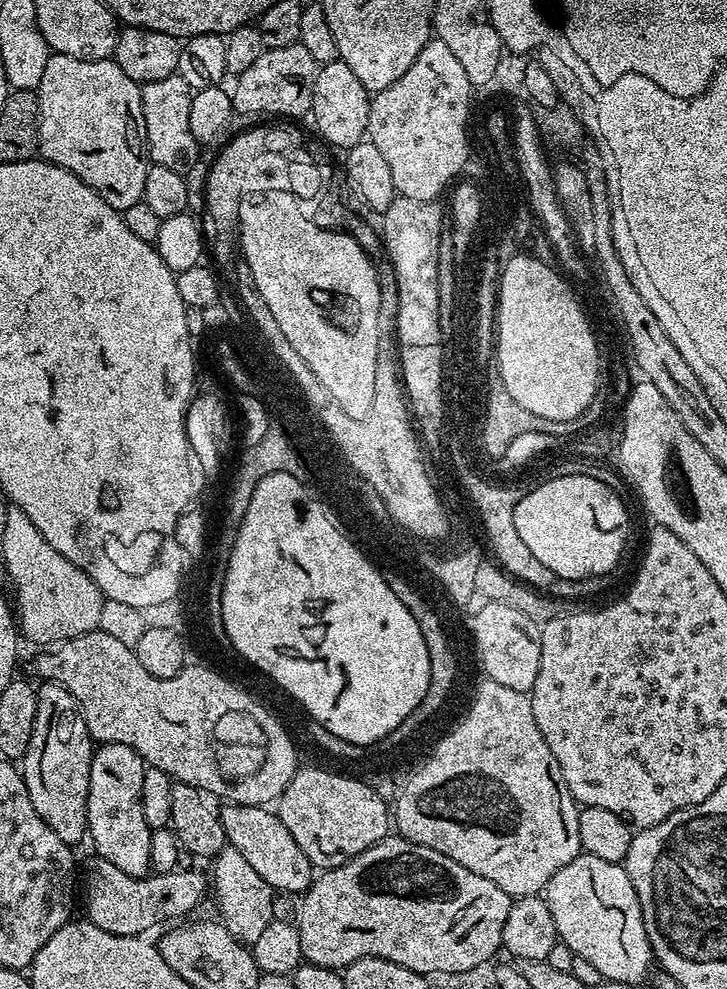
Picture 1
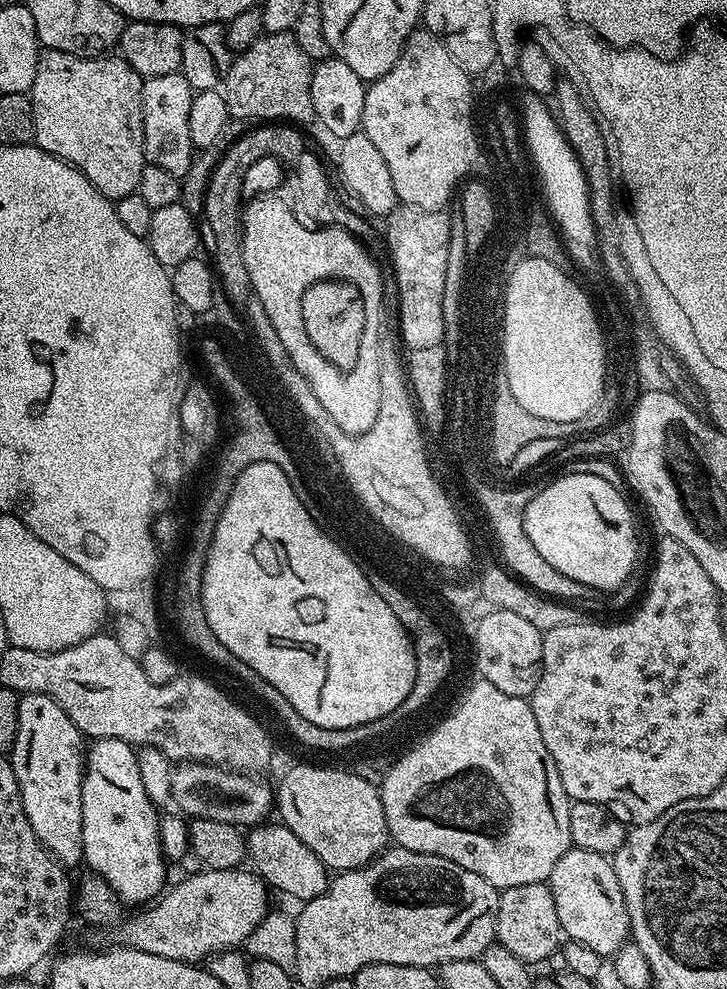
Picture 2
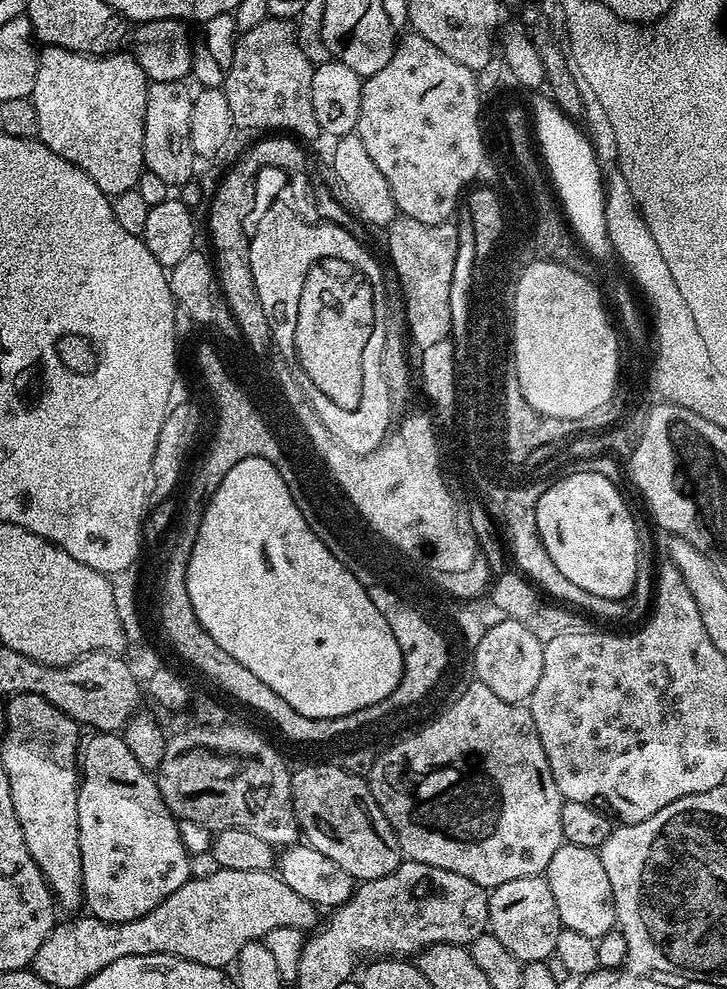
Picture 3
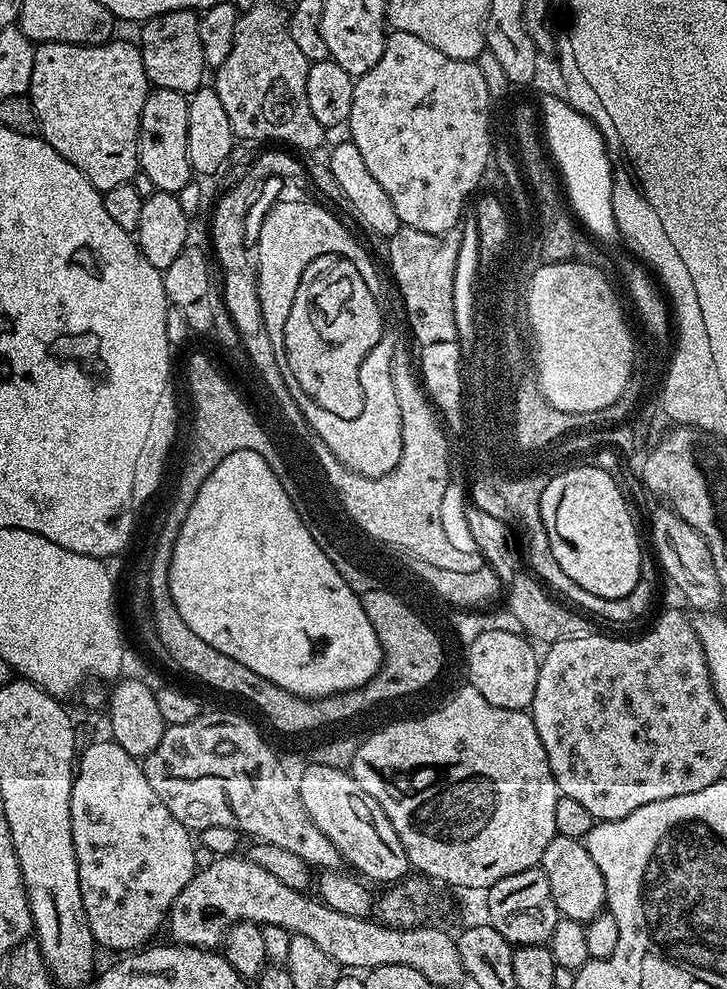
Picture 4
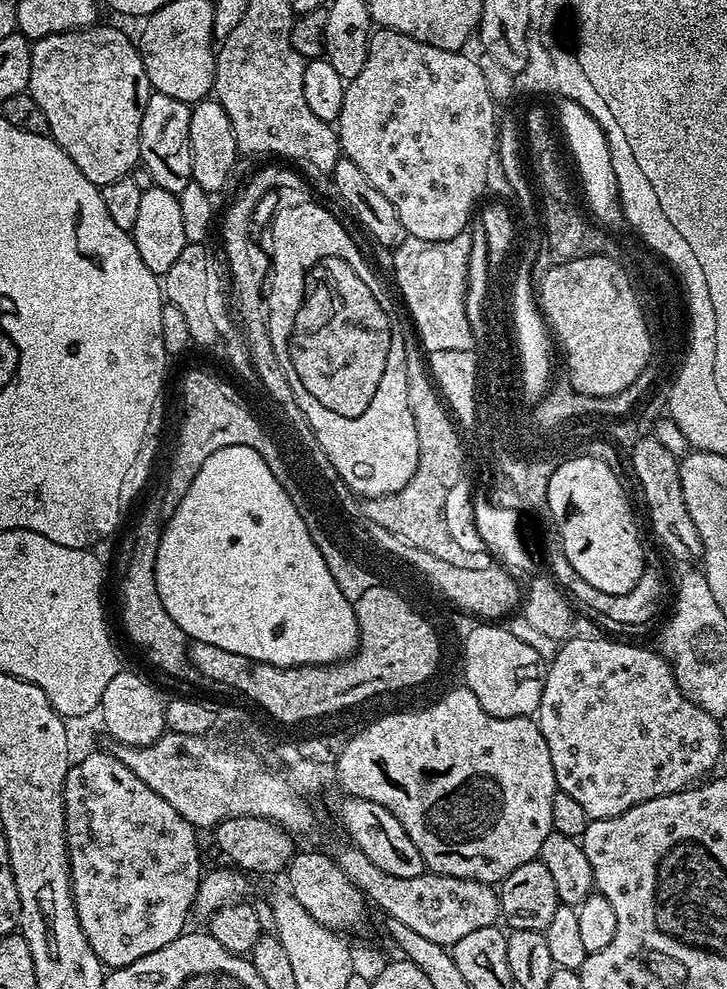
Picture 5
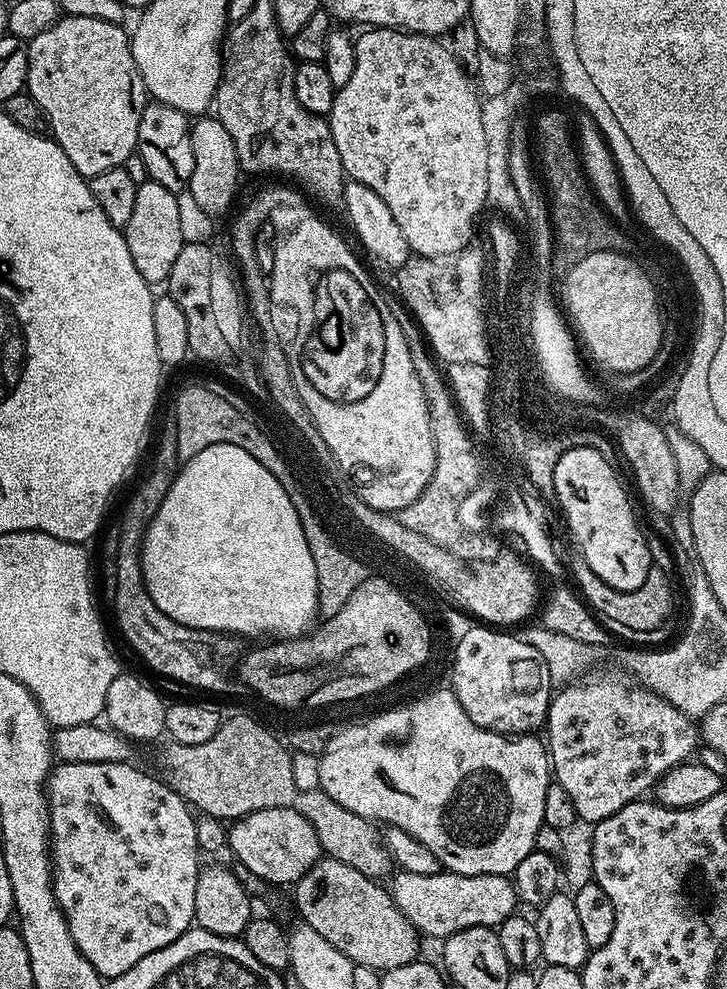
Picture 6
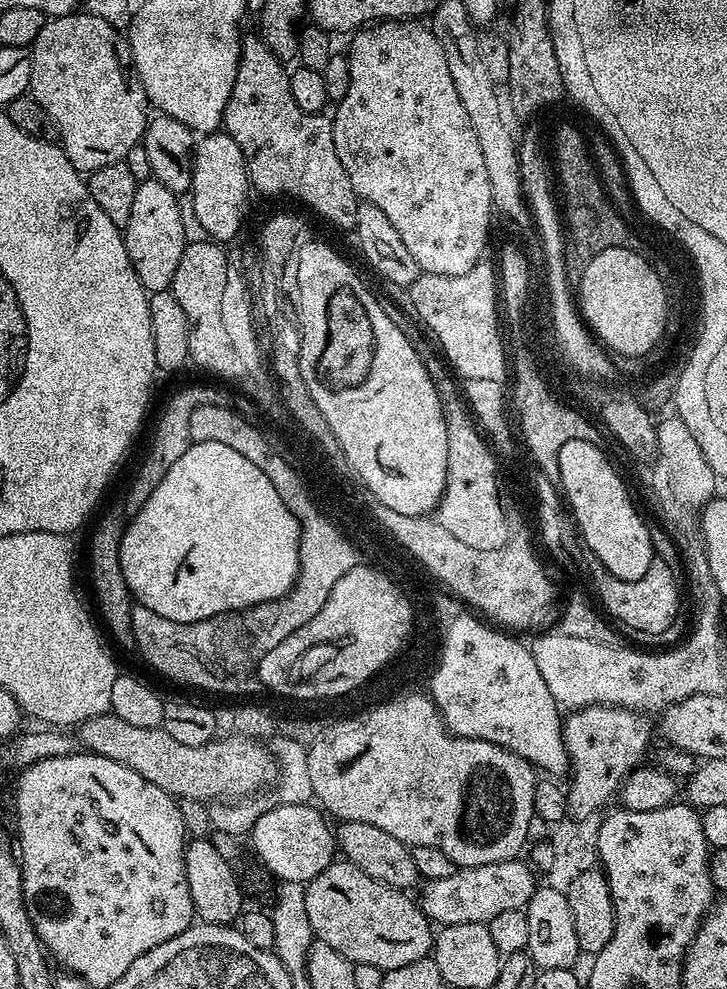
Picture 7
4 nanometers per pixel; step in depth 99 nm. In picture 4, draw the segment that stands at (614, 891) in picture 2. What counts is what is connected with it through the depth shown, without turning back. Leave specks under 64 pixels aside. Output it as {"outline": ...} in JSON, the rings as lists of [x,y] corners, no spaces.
{"outline":[[[556,835],[546,846],[539,867],[543,868],[546,879],[550,881],[550,894],[554,894],[554,906],[566,920],[587,922],[593,920],[606,908],[606,882],[602,882],[602,870],[590,858],[583,840]]]}

